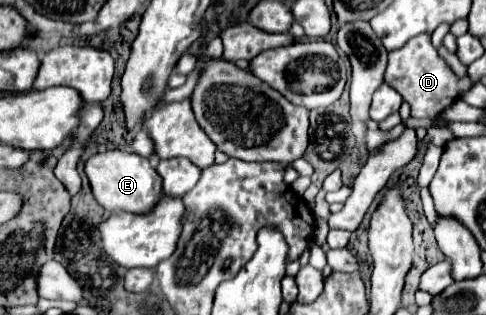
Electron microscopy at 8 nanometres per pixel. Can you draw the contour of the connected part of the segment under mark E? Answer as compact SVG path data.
M130 151L96 153L86 161L84 171L90 179L90 187L96 201L106 211L126 211L134 215L146 215L158 205L162 197L162 177L156 173L150 159L140 157L136 153Z

